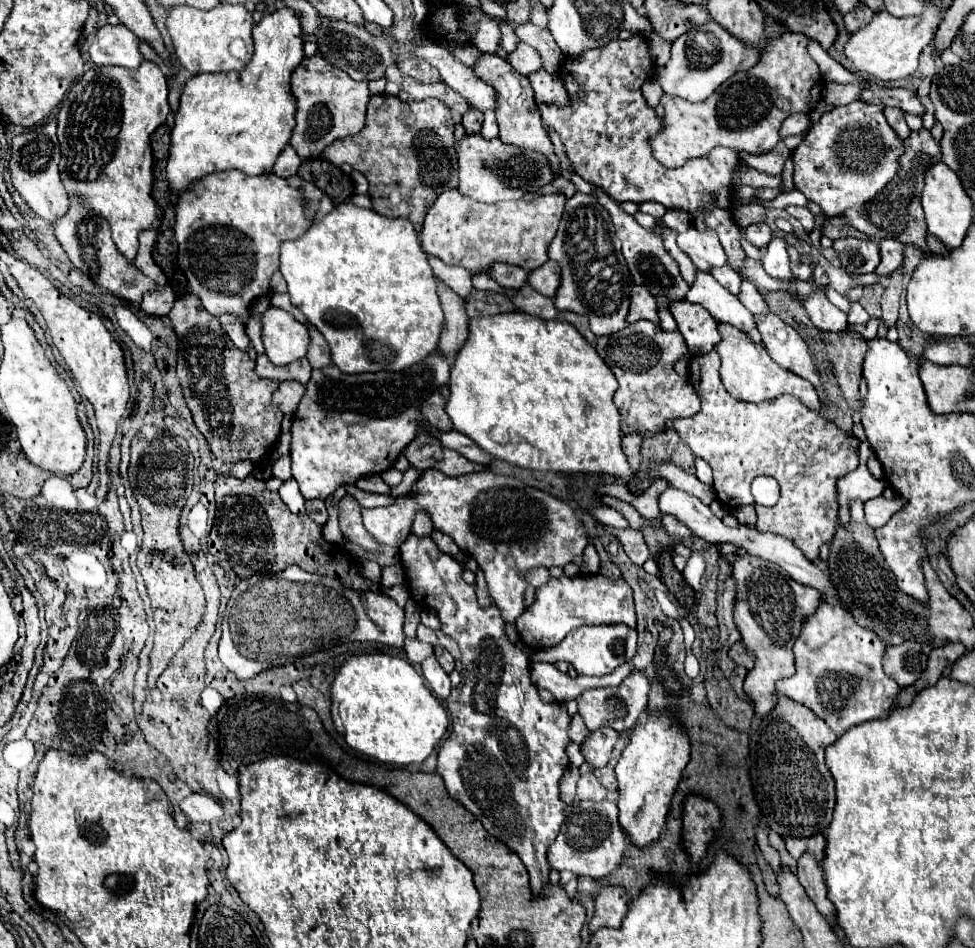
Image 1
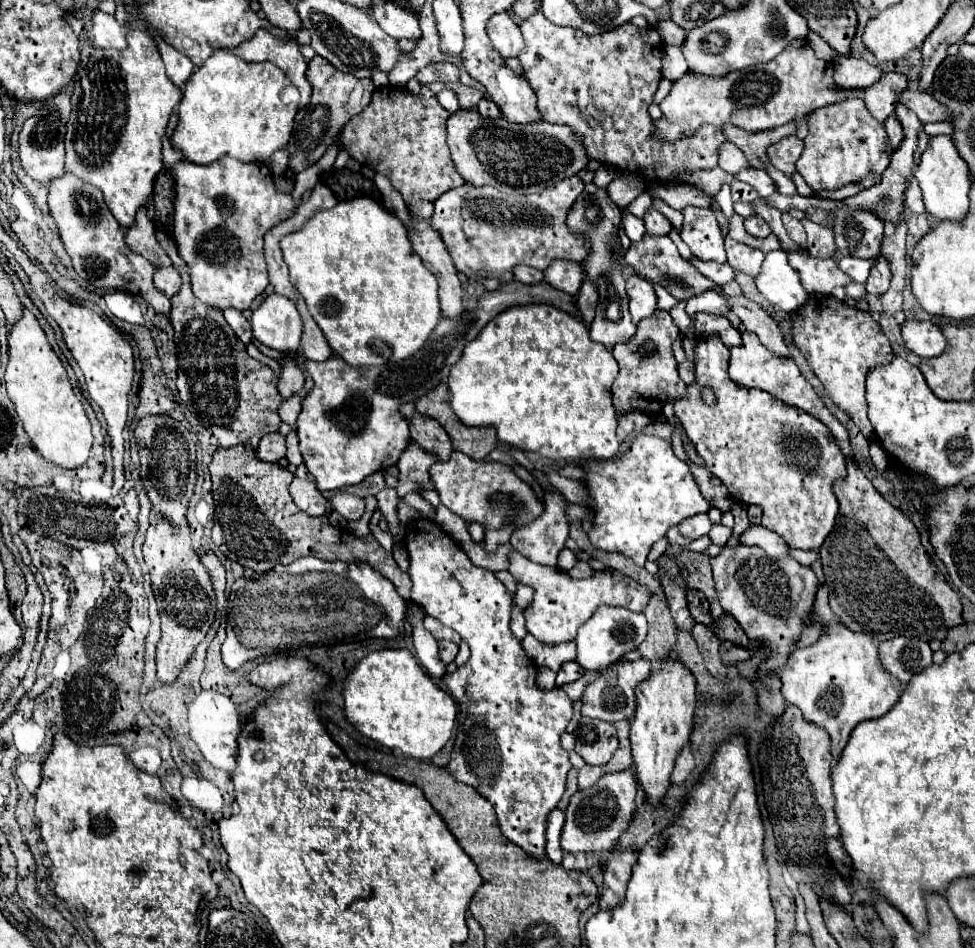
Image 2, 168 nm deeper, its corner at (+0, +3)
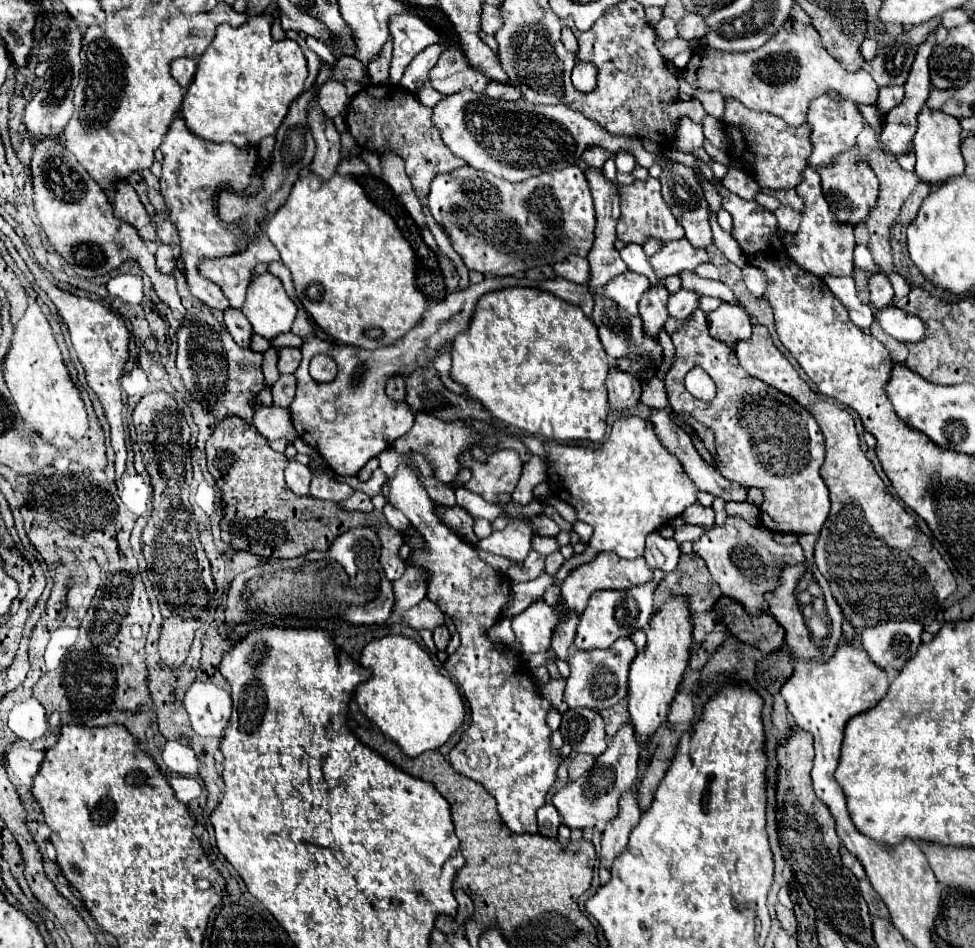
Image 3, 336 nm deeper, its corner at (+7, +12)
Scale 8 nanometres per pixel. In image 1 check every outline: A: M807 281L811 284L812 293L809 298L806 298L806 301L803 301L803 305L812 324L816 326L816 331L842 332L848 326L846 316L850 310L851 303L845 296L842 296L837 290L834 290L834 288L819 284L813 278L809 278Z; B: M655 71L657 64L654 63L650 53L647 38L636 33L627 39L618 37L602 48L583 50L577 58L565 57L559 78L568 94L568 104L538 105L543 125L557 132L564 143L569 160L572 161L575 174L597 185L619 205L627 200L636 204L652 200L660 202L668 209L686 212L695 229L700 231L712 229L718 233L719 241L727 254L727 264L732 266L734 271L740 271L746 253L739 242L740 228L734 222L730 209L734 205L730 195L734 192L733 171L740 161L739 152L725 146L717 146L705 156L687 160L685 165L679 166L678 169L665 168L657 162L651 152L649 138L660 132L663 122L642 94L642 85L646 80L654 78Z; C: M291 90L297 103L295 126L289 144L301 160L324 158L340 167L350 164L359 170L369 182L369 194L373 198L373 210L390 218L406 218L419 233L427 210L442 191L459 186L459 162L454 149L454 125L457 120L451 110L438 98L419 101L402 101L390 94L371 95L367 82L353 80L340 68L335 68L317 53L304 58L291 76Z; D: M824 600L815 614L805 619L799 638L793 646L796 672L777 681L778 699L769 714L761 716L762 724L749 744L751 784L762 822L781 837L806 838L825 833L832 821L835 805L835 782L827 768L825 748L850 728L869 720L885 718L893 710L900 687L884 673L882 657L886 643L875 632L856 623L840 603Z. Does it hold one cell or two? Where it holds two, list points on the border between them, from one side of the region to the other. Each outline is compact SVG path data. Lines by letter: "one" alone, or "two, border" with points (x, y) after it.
A: two, border (827, 287), (823, 291), (827, 298), (846, 313)
B: one
C: two, border (371, 95), (366, 105), (363, 126), (356, 133), (334, 140), (320, 154), (321, 156)
D: two, border (778, 696), (789, 697), (809, 708), (837, 736)

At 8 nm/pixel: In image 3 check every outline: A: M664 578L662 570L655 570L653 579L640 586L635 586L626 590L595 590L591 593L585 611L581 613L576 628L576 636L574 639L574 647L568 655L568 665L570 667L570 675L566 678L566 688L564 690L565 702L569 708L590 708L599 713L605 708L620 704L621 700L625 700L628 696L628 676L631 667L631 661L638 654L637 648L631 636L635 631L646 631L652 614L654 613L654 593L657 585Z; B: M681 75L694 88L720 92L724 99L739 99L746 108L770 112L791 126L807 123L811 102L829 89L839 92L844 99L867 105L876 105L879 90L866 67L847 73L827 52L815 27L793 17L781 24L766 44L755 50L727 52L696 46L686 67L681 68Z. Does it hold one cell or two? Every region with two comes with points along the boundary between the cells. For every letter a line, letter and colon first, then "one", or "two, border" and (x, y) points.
A: two, border (630, 637), (618, 637), (604, 648), (573, 648)
B: one

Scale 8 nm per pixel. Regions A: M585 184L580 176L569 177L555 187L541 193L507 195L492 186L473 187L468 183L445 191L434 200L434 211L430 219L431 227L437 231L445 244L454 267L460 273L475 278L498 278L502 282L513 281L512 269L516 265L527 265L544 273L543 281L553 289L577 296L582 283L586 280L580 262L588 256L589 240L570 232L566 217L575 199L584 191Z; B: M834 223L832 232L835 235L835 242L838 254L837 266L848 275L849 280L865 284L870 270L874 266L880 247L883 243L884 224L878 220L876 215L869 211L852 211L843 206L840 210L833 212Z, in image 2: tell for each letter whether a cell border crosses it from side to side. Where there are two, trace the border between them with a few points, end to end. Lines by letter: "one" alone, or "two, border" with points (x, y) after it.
A: two, border (579, 263), (574, 260), (555, 258), (542, 271)
B: two, border (840, 255), (849, 254), (860, 258), (875, 259)

